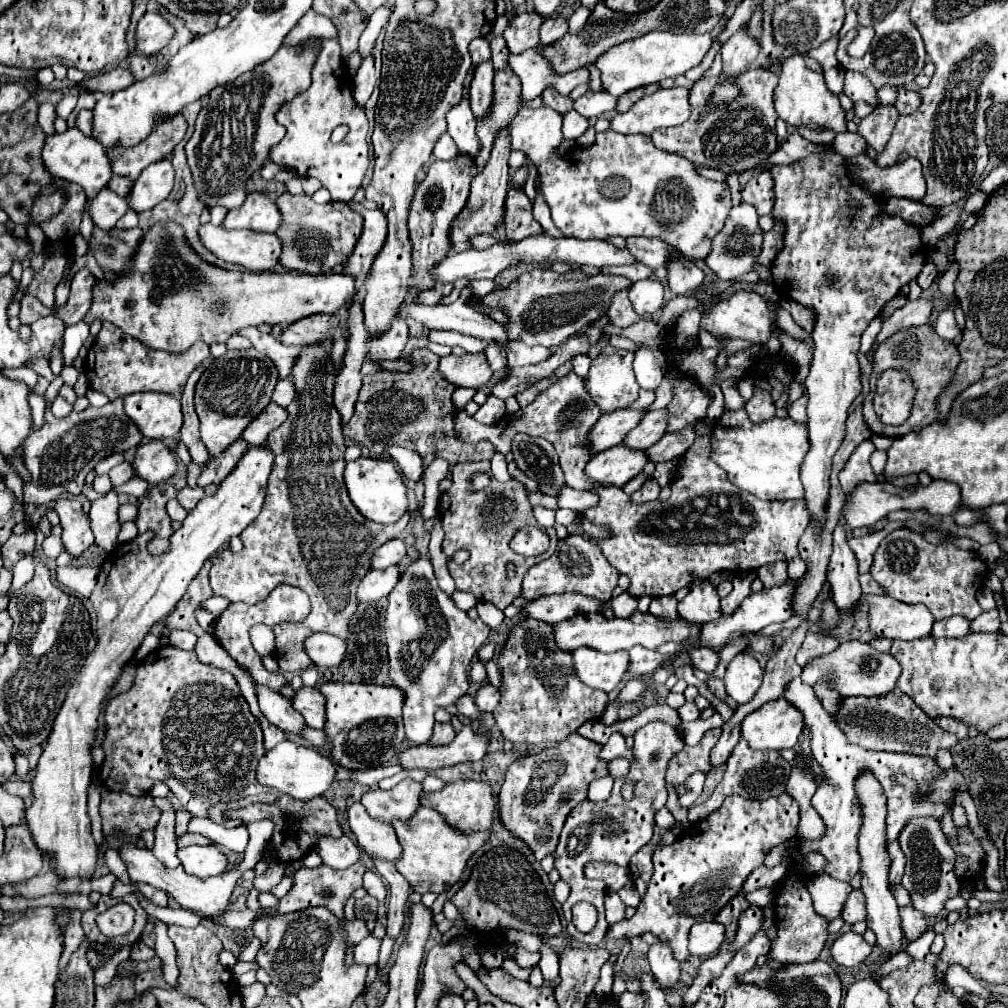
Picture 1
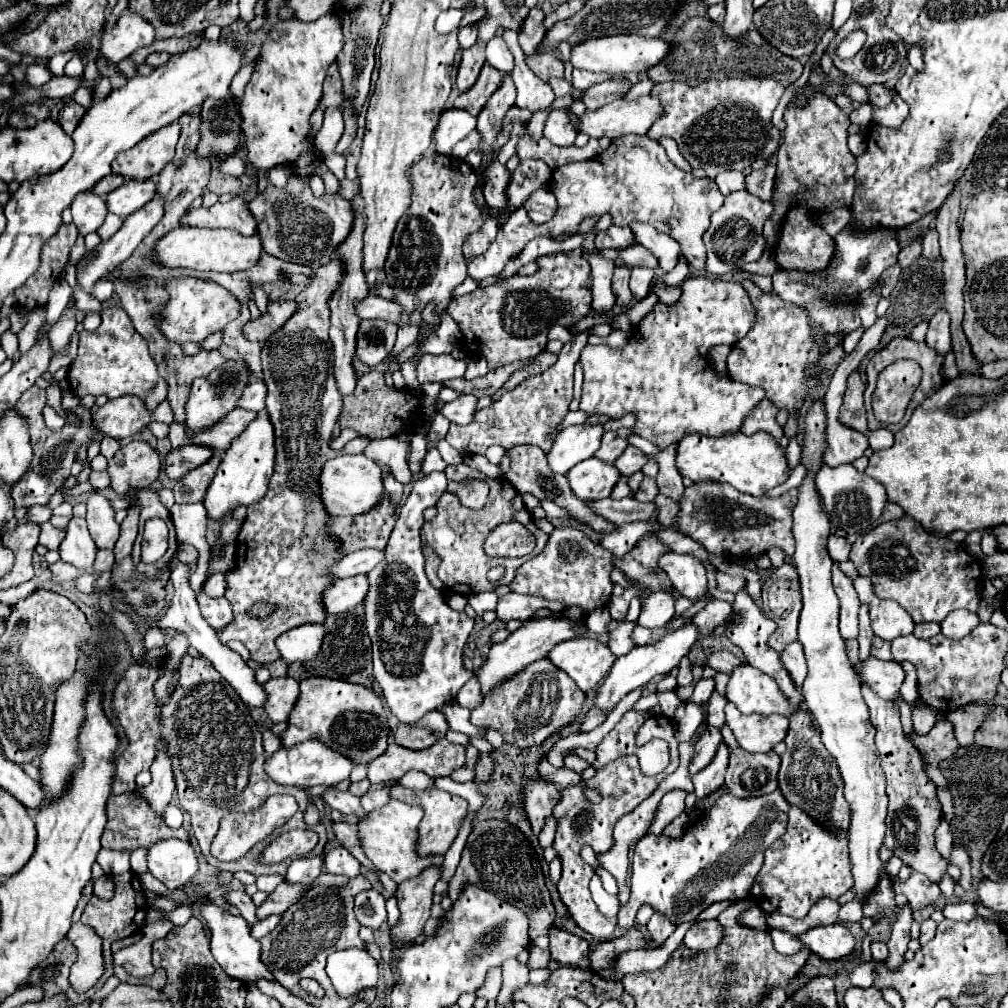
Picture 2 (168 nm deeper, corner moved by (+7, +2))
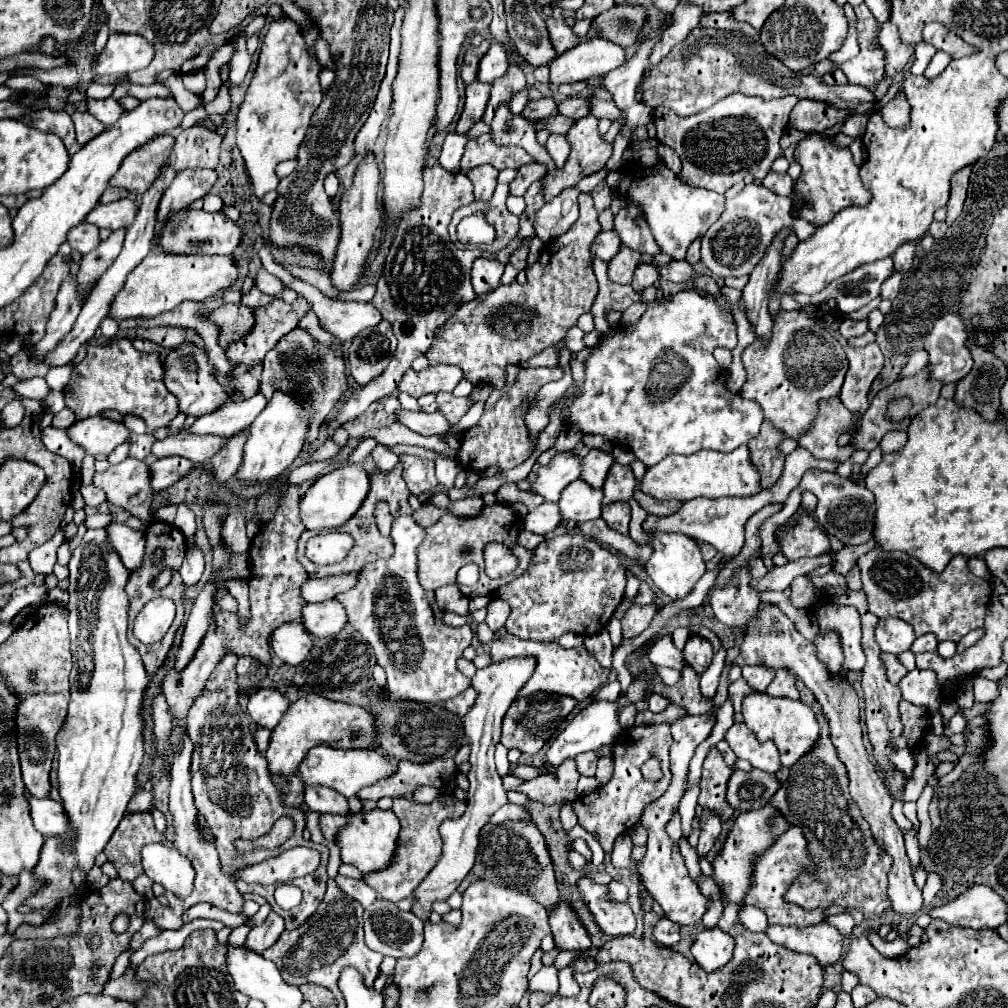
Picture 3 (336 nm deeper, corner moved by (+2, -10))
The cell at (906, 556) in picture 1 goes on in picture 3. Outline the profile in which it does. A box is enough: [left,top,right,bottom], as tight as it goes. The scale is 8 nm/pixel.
[858,547,992,641]

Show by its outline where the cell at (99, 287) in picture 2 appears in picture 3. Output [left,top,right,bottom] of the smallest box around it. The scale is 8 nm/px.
[100,316,118,340]

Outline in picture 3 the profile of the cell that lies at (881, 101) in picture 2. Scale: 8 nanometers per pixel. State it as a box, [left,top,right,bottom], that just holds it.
[642,27,874,115]

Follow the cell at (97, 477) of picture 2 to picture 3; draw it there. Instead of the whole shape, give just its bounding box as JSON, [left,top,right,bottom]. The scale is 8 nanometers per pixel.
[80,485,106,507]

